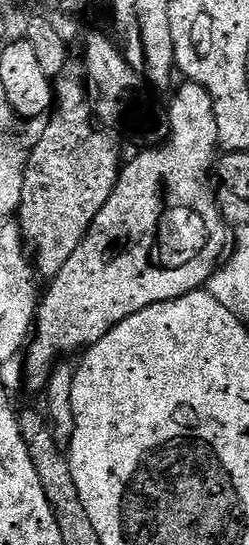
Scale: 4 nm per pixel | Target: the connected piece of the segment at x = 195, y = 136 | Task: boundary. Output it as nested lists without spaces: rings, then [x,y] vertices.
[[[192,81],[183,83],[183,86],[179,90],[177,89],[174,90],[174,93],[176,92],[175,102],[169,105],[169,136],[167,140],[158,147],[144,148],[147,149],[144,153],[137,154],[128,165],[126,162],[120,168],[119,178],[115,180],[114,185],[110,186],[109,192],[106,194],[106,196],[108,195],[107,202],[99,210],[94,210],[91,226],[83,234],[83,239],[79,242],[77,251],[73,251],[73,255],[69,255],[69,263],[65,263],[65,267],[61,267],[61,271],[57,271],[57,275],[50,278],[48,285],[51,286],[45,289],[42,294],[33,326],[33,336],[25,349],[26,388],[39,389],[39,391],[46,390],[47,383],[51,379],[51,373],[54,372],[55,366],[60,364],[61,359],[70,358],[67,357],[70,353],[77,352],[76,354],[78,354],[80,351],[90,349],[102,337],[109,335],[109,331],[116,329],[122,321],[129,319],[129,315],[137,315],[137,311],[145,311],[145,307],[149,307],[153,303],[165,303],[166,301],[177,299],[181,295],[200,292],[207,282],[211,280],[211,276],[215,274],[216,269],[219,268],[224,260],[225,254],[229,249],[229,233],[227,237],[229,221],[221,208],[220,202],[217,200],[216,194],[214,197],[211,194],[210,187],[206,185],[207,176],[210,173],[212,176],[213,166],[217,161],[215,149],[218,150],[220,148],[217,119],[215,118],[215,100],[209,95],[209,91],[205,91],[205,87],[201,87]]]

